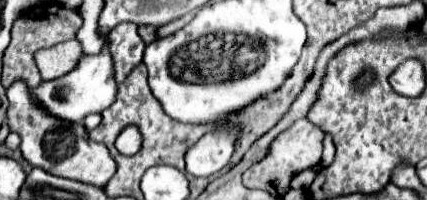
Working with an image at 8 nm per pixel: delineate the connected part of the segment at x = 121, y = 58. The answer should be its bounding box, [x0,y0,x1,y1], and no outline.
[107,23,145,83]

